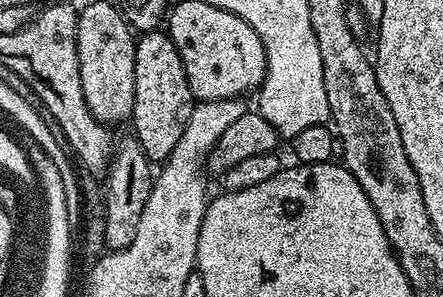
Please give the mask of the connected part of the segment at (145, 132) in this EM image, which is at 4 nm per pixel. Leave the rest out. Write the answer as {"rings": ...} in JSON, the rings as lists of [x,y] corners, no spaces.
{"rings":[[[155,31],[141,34],[134,42],[134,54],[136,99],[132,133],[147,159],[151,163],[162,163],[169,157],[172,147],[180,143],[180,135],[184,135],[188,115],[194,109],[196,101],[188,87],[180,51],[176,51],[176,43],[172,43],[169,32]]]}

